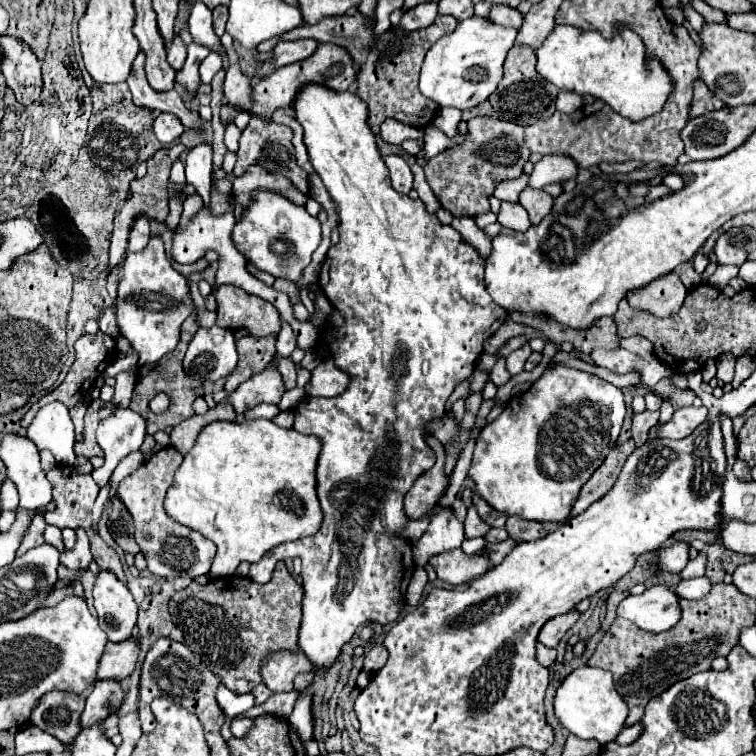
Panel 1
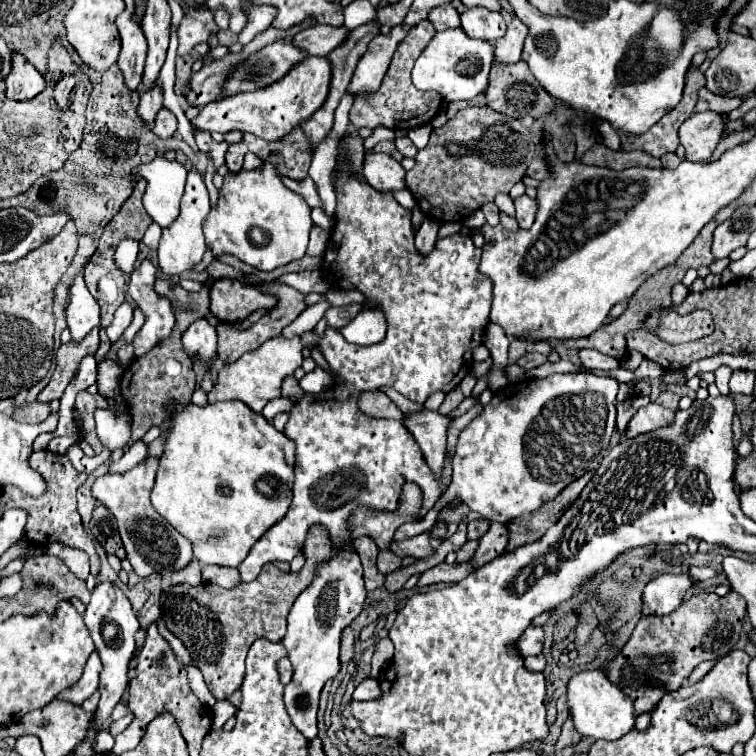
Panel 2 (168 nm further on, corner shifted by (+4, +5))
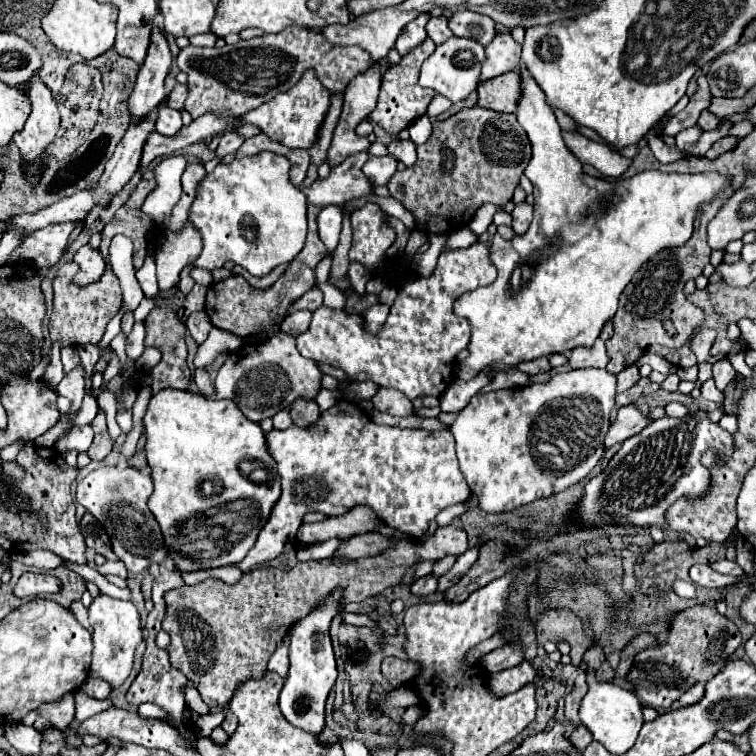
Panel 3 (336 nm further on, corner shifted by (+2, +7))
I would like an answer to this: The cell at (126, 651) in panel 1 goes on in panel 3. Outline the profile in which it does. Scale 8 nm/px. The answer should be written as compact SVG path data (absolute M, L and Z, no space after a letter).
M66 693L62 699L44 703L38 709L30 711L28 717L22 719L22 723L32 725L34 729L42 731L42 725L58 725L58 729L66 729L74 721L76 705L74 705L74 693Z

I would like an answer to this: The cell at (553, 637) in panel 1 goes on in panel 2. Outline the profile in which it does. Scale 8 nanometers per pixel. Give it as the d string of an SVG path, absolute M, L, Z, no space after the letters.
M528 627L524 631L524 635L520 635L516 649L520 651L522 659L530 657L530 655L540 655L542 651L542 641L544 641L544 633L542 627Z

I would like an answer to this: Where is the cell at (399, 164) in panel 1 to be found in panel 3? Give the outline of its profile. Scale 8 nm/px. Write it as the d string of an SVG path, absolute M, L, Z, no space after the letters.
M386 155L386 157L370 157L366 163L364 163L364 175L368 177L368 181L372 185L386 185L394 171L396 171L396 165L398 161L392 157L392 155Z

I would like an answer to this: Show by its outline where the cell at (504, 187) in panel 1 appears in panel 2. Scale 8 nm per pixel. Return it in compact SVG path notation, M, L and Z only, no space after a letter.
M498 195L494 203L498 205L498 209L500 209L502 213L506 213L506 215L514 217L514 201L510 199L510 195Z

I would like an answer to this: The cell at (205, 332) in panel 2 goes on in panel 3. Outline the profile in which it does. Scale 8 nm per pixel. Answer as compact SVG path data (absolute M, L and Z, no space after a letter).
M198 311L198 313L192 313L188 319L186 319L186 325L188 325L188 331L192 335L192 339L202 345L210 333L210 329L214 327L210 323L210 317L206 317L206 311Z

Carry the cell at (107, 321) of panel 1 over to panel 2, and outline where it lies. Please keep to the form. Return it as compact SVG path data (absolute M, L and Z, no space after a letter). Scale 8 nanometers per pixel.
M82 273L76 275L70 287L70 305L66 309L66 321L72 341L80 341L100 323L98 303L94 303L92 295L86 291Z

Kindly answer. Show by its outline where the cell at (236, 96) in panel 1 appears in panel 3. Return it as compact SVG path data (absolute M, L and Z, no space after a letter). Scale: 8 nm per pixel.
M209 32L205 34L195 35L194 37L191 37L189 40L191 44L194 46L214 47L215 42L217 40L217 36L213 34L212 32Z

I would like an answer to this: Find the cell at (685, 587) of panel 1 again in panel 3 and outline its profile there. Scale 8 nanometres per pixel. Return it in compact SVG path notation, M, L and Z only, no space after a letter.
M722 559L722 561L714 561L710 565L714 571L722 573L722 575L734 575L734 577L740 577L744 573L744 569L736 563L736 561L728 561L728 559Z

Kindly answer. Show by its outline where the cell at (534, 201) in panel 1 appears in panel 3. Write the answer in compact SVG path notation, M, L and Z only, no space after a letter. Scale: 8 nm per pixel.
M518 203L516 205L516 209L512 211L512 229L518 233L518 235L522 235L522 233L526 233L526 229L530 227L530 223L532 223L532 217L534 217L534 207L530 205L530 203Z

